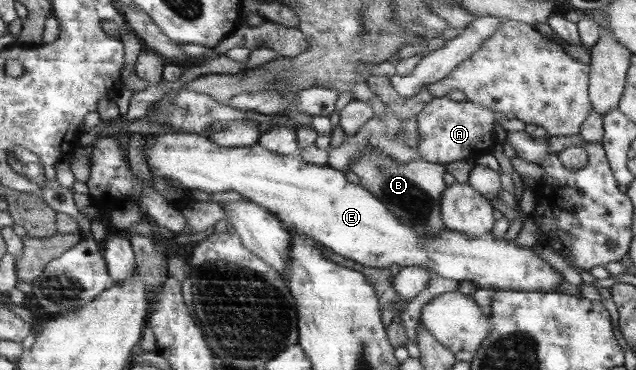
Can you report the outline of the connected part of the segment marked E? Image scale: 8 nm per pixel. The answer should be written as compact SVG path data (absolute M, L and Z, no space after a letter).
M162 133L146 136L146 159L153 175L167 179L176 187L184 190L202 190L214 197L218 192L235 190L244 200L251 201L277 215L290 232L311 236L313 240L324 244L330 251L371 268L389 268L400 266L409 268L419 266L433 273L457 282L472 281L477 289L494 289L496 291L523 290L524 292L559 292L562 277L539 256L532 248L519 247L513 241L504 238L499 241L490 232L481 238L468 234L444 230L438 236L418 236L415 228L404 223L383 204L370 190L361 184L347 180L345 171L331 166L317 166L303 159L300 153L280 155L261 146L259 143L250 147L227 148L217 146L207 134L197 133Z

